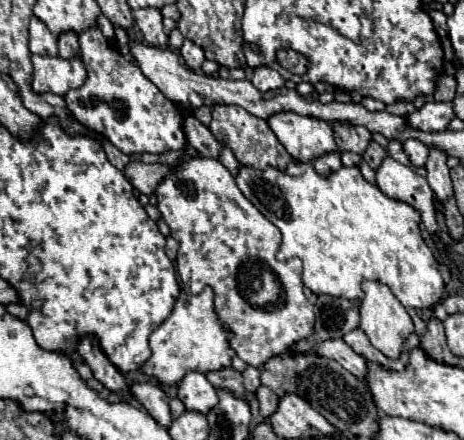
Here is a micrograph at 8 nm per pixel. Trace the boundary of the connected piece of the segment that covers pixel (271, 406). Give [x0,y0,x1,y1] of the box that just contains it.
[257,386,279,420]

